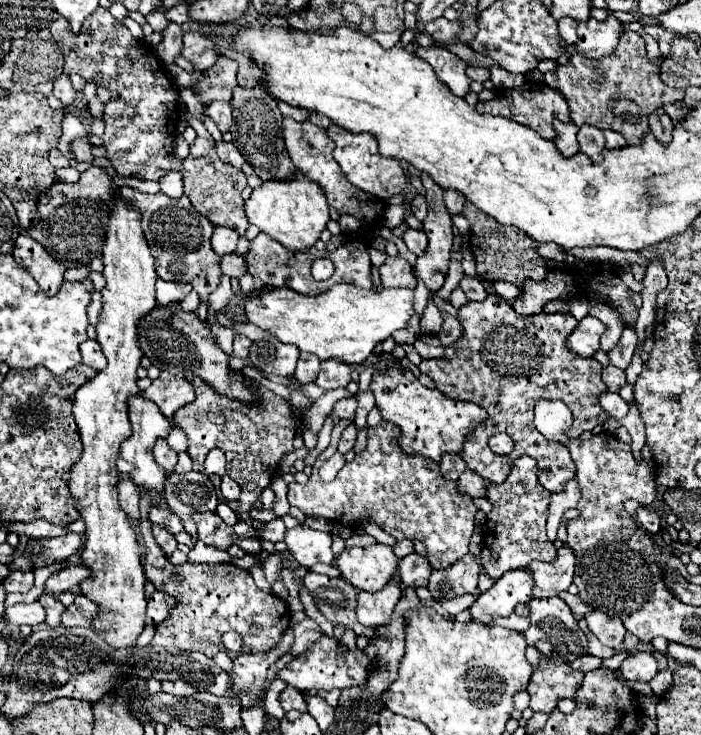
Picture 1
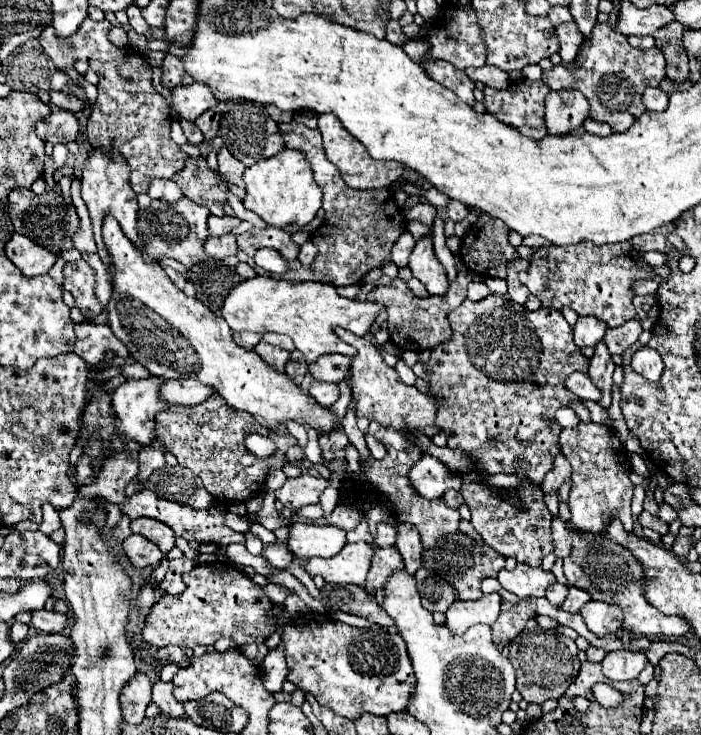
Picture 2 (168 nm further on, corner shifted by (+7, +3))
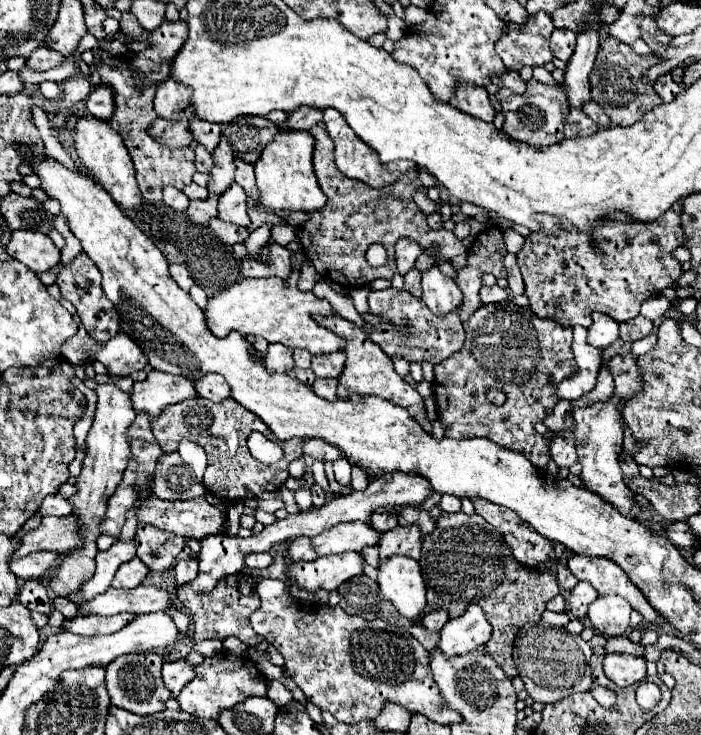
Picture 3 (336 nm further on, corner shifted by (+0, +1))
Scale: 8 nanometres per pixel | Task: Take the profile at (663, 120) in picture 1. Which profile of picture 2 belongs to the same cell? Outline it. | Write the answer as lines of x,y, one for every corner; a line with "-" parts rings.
647,88
645,94
643,94
643,104
649,108
649,110
657,110
657,112
663,112
665,106
667,106
667,100
669,96
661,90
661,88

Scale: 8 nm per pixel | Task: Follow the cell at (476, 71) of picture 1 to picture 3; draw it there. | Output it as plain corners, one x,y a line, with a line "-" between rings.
506,70
504,76
492,76
490,82
498,84
498,86
504,86
504,88
510,88
516,94
524,94
526,92
526,84
522,82
518,72
514,72
514,70

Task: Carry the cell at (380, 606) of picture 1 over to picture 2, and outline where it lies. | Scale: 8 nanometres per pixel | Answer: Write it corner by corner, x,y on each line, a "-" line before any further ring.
375,546
369,576
367,576
367,584
365,584
369,594
375,594
377,588
383,588
385,578
389,578
389,574
393,570
401,570
401,568
403,568
403,558
401,558
401,554
397,552
395,546
389,546
389,548

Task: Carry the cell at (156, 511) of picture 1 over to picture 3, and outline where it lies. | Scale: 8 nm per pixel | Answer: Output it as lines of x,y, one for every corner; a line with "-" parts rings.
138,524
134,536
138,558
150,570
168,570
176,564
176,556
184,548
182,536
172,536
172,532
160,532
150,524

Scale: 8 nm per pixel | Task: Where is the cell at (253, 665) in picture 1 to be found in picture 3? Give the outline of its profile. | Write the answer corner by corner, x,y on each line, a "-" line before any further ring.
216,654
212,658
204,658
200,666
196,666
196,676
178,696
180,710
200,716
200,718
216,718
222,708
232,708
238,702
244,702
250,696
266,696
266,678
258,672
258,668
244,658
234,654

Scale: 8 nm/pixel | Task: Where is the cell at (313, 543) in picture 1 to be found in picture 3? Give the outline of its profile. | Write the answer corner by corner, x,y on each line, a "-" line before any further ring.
348,522
336,524
334,528
310,538
314,552
318,556
342,554
348,550
360,552
366,544
376,544
380,540
380,532
376,532
370,524
364,522

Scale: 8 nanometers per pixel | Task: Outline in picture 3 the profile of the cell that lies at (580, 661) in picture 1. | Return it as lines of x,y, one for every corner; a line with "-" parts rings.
616,636
616,638
608,638
604,652
626,652
626,654
634,654
634,656
642,656
642,646
640,644
632,644
626,636

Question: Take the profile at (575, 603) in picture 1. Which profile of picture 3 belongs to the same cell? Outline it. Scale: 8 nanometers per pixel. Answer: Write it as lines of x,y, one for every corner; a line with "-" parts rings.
578,582
578,584
572,588
572,592
568,594
570,614
574,614
576,618
584,618
590,602
594,602
596,598
598,598
598,592
596,592
588,582

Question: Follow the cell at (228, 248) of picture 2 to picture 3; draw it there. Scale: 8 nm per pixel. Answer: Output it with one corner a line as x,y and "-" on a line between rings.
214,218
210,222
210,230
214,232
216,238
220,238
222,244
228,244
228,246
238,244
238,242
244,242
248,238
248,230
246,228
234,226
234,224
226,224
226,222
218,220
218,218

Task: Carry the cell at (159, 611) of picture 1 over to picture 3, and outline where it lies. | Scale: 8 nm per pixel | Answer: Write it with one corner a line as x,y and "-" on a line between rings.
188,558
184,562
176,562
174,568
172,568
172,572
174,572
176,586
184,586
184,584
192,582
198,576
198,560

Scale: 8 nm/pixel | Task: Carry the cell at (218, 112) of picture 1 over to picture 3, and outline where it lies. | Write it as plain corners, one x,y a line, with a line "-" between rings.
192,120
190,130
194,134
194,140
204,144
208,152
212,152
218,146
222,124
208,124
208,120

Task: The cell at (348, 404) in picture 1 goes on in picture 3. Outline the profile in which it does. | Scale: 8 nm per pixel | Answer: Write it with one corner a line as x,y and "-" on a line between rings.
318,378
318,380
312,384
312,390
314,390
320,398
324,398
324,400
328,400
328,402
340,400
336,388
338,388
338,380
336,380
336,378
330,378
330,380
320,380
320,378

